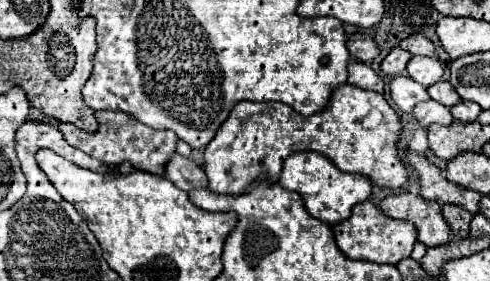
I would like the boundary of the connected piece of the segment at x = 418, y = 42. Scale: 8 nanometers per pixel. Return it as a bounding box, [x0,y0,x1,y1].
[399,34,435,56]

